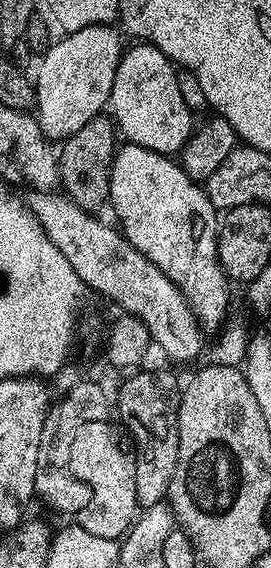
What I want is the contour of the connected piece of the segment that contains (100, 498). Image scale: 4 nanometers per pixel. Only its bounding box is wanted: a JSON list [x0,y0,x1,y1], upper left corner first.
[71,422,137,540]

